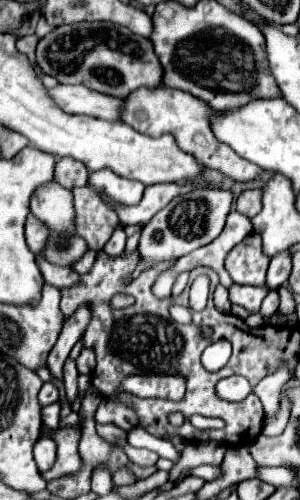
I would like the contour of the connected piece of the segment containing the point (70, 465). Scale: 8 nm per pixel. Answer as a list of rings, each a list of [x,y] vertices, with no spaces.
[[[44,427],[42,435],[52,437],[58,445],[58,459],[56,459],[54,467],[48,473],[44,473],[46,481],[80,471],[82,459],[78,455],[78,441],[80,441],[80,429],[78,427],[60,427],[56,431],[48,431]]]

